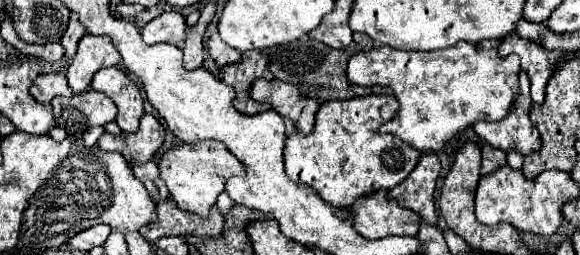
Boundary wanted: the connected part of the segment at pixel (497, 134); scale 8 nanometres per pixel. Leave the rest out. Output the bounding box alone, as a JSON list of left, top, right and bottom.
[474,73,540,155]

